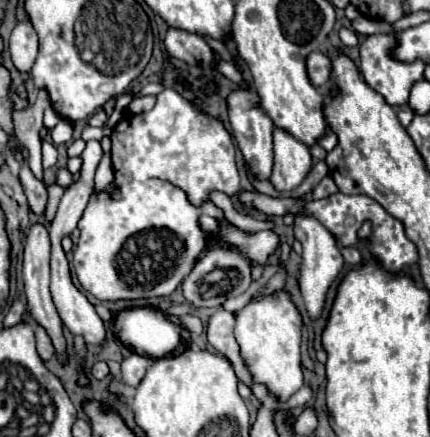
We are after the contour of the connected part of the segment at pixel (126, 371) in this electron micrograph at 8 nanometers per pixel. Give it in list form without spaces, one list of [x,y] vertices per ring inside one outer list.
[[[131,353],[129,357],[125,357],[121,361],[121,381],[129,387],[137,387],[145,375],[149,363],[151,363],[149,357],[141,357],[137,353]]]

